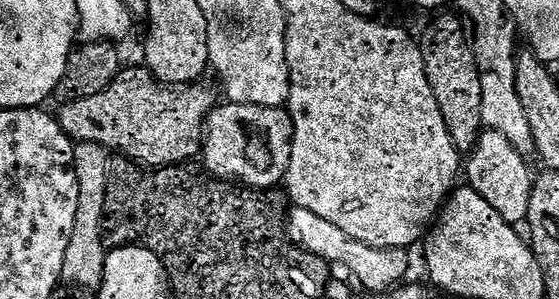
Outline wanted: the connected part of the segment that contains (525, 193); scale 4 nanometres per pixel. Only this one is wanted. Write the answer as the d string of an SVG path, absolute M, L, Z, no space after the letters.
M490 131L481 133L465 161L466 184L469 188L477 191L477 195L481 195L481 199L485 199L485 203L489 203L489 207L501 215L501 219L514 226L526 222L529 211L533 172L527 166L527 161L528 158L519 153L517 147L505 139L505 135Z

